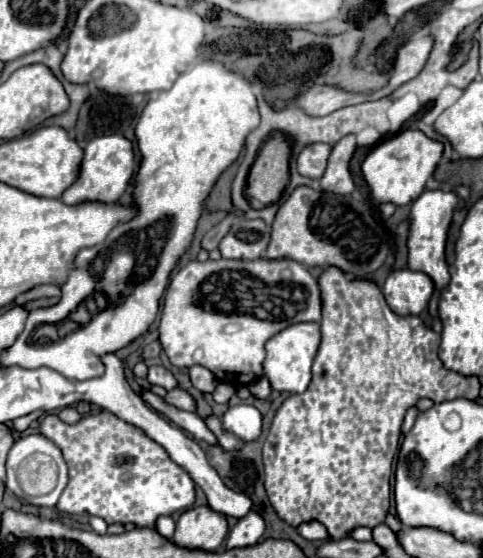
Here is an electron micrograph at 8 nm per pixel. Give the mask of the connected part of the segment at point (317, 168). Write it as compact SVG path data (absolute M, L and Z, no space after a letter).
M311 144L311 146L307 146L297 158L299 174L319 180L321 174L325 174L325 166L327 166L329 154L331 154L331 146L329 144Z

